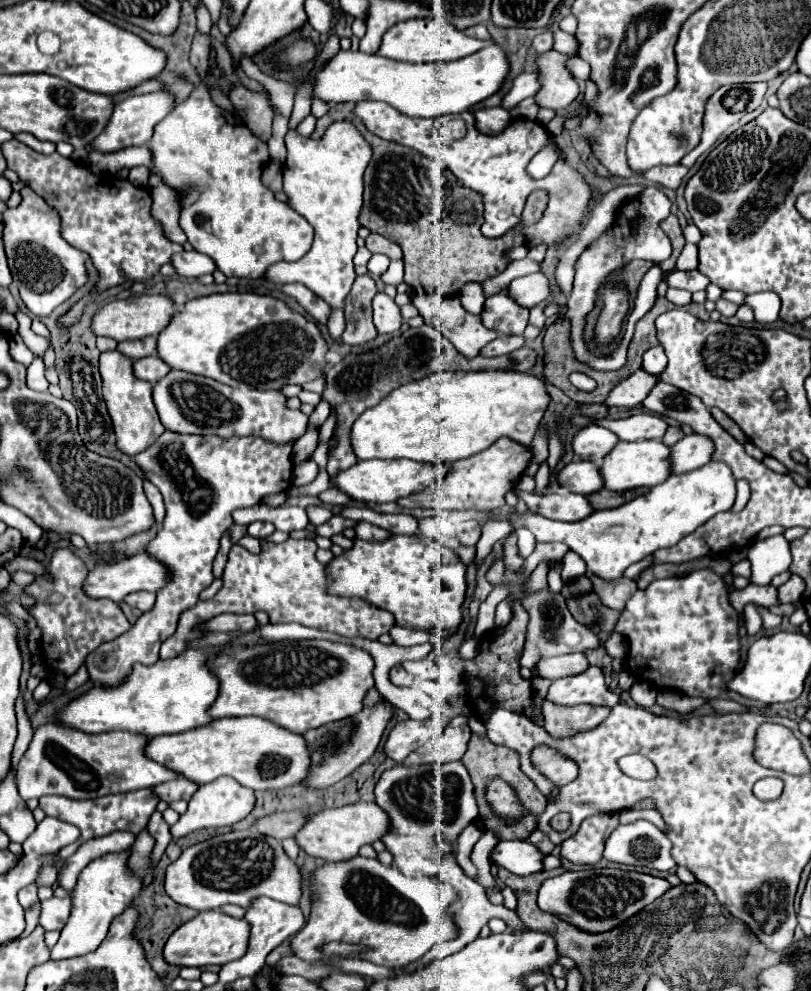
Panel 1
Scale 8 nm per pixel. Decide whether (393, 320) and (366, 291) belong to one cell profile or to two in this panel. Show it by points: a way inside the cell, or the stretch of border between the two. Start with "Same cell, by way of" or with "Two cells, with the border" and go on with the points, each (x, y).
Two cells, with the border (379, 293), (376, 295), (376, 298), (373, 300), (372, 303), (373, 322), (379, 334)

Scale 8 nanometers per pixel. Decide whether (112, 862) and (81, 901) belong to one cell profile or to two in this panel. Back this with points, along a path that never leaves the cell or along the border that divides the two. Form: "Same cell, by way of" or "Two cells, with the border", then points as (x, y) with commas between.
Same cell, by way of (95, 885)

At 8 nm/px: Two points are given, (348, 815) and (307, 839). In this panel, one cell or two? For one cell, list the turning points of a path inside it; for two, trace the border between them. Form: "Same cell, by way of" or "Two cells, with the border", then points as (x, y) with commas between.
Same cell, by way of (326, 818)

